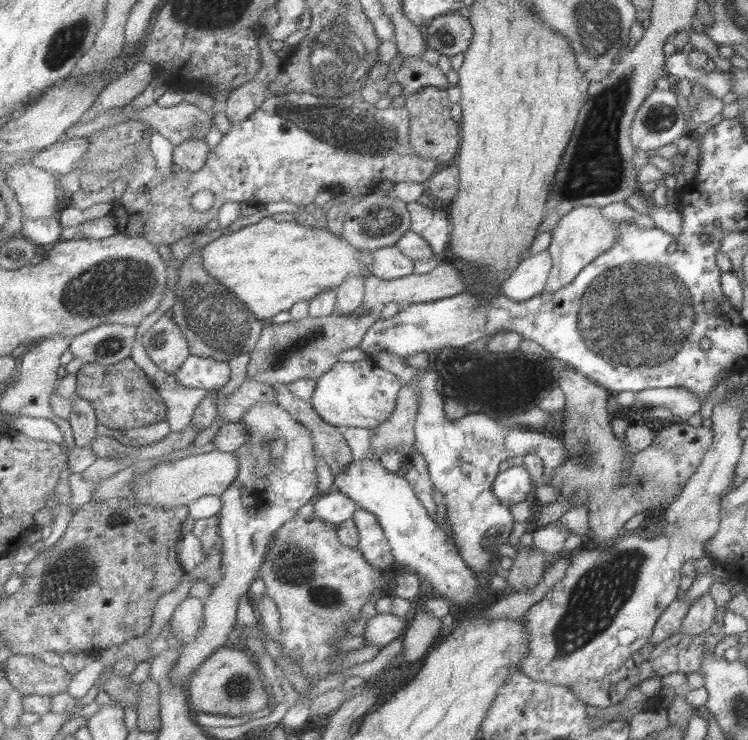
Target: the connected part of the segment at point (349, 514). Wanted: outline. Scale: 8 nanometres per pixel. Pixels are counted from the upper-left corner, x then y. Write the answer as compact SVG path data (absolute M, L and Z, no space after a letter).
M337 490L323 496L316 505L316 514L319 519L326 522L333 522L337 526L343 522L354 518L359 507L353 498Z

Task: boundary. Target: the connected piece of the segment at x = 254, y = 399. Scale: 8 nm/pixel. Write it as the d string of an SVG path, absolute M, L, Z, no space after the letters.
M248 376L233 394L219 393L217 400L219 415L229 423L243 420L245 414L257 404L278 404L277 391L273 385L257 382Z

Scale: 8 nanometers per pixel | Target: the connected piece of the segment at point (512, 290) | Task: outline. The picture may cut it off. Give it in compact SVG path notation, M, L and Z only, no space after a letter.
M545 249L535 255L527 256L521 265L500 285L500 292L519 302L531 300L546 292L549 277L554 266L551 251Z

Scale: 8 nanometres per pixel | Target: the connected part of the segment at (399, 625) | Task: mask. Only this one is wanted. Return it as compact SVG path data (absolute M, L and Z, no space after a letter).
M391 613L379 614L367 624L364 635L365 644L379 645L381 648L391 644L393 640L406 632L411 619L411 616L401 618Z

